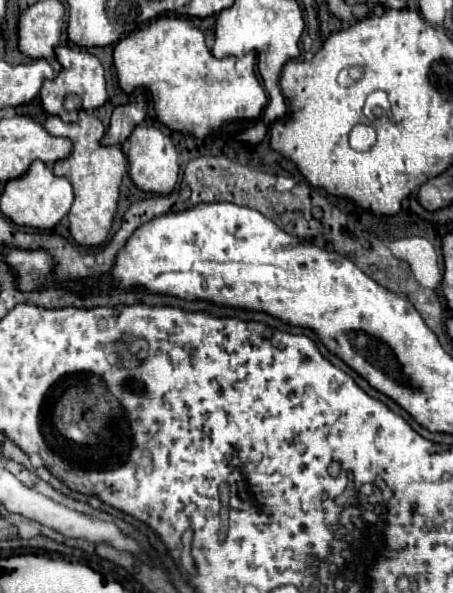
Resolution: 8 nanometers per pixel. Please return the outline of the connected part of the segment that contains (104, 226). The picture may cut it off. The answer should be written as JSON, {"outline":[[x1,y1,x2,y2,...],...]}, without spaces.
{"outline":[[79,110,79,120,73,124,65,124,59,116,49,116,45,120,45,130,49,130,53,136,67,136,73,142,73,152,65,160,57,160,53,164,53,172,57,176,67,176,73,184,75,202,69,210,71,236,81,246,99,246,107,240,113,216,117,212,119,186,127,170,127,158,117,146,101,146,105,128,99,118,85,110]]}

